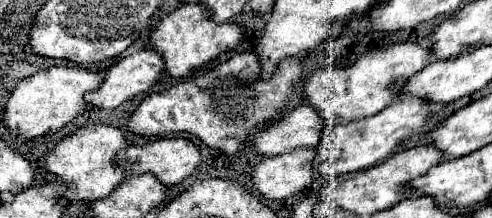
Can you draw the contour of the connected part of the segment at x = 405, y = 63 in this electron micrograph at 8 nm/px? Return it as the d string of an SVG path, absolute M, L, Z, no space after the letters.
M399 43L387 49L375 49L361 55L355 63L347 67L321 67L305 79L301 87L303 99L321 113L325 123L339 125L345 121L361 119L379 113L383 107L391 105L397 95L397 87L405 83L411 75L423 69L431 61L431 51L417 43Z

